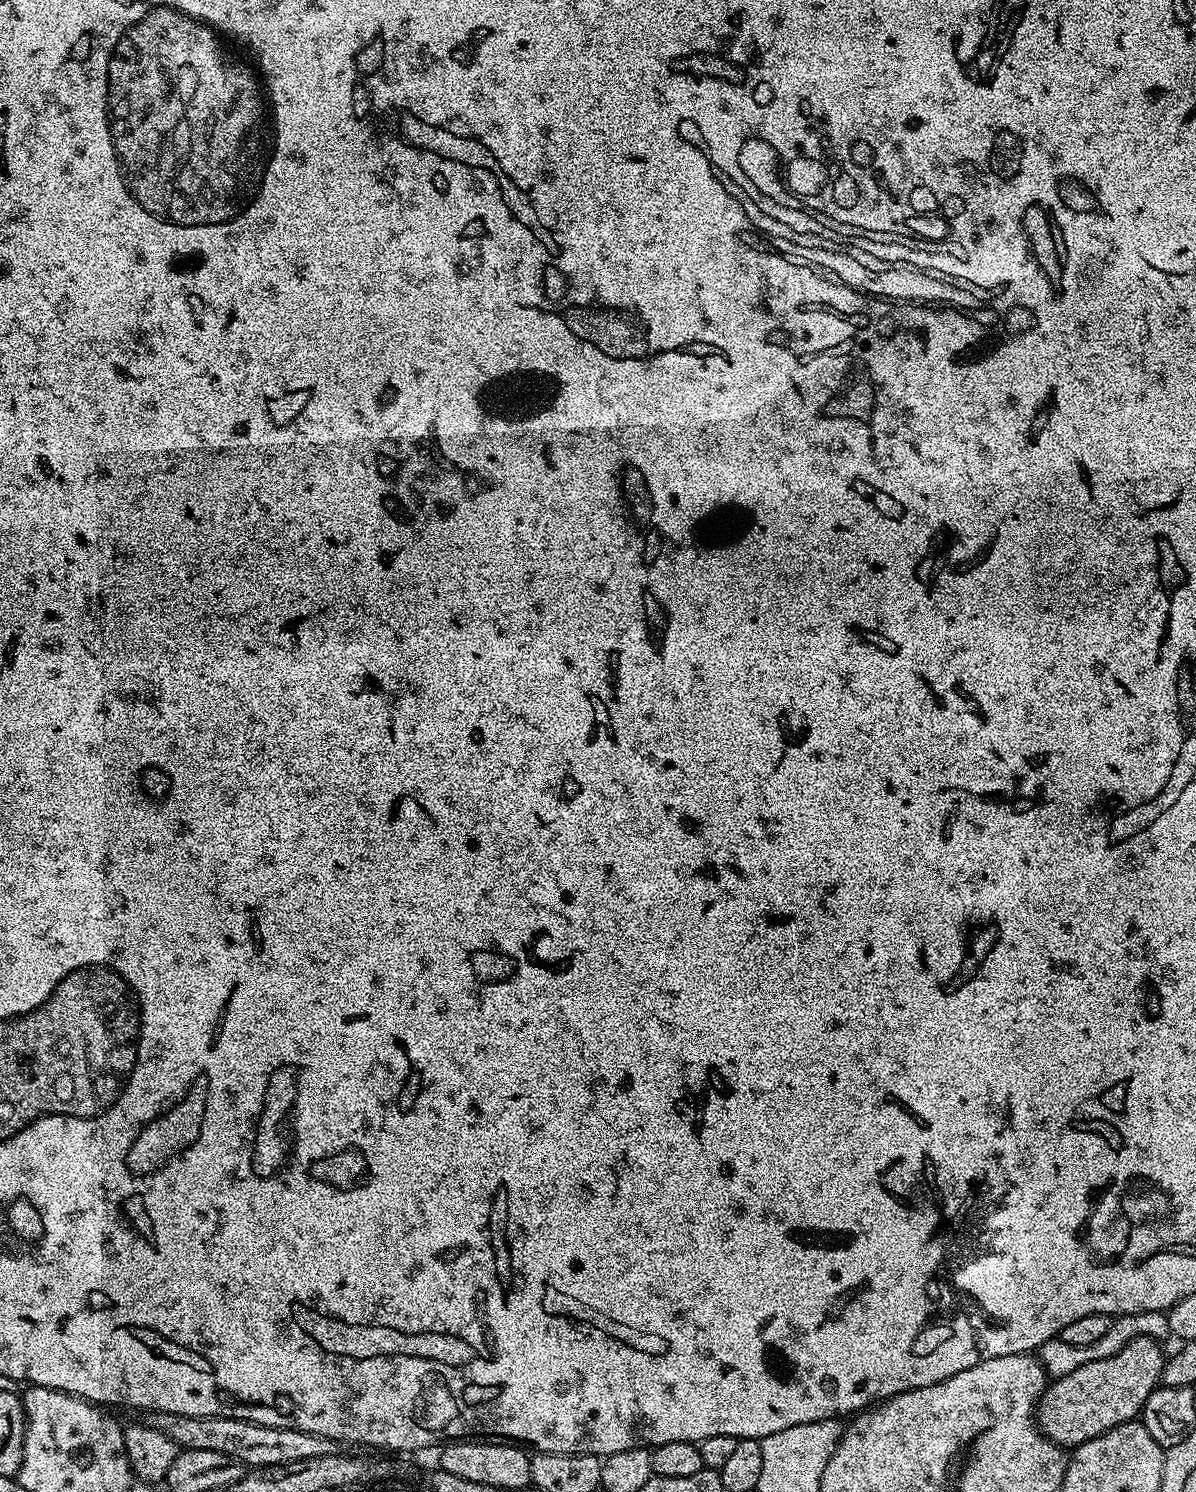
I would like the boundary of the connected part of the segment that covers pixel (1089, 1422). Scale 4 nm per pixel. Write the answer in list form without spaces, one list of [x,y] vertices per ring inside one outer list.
[[[1141,1334],[1110,1358],[1086,1362],[1070,1374],[1055,1377],[1038,1397],[1041,1430],[1054,1443],[1071,1450],[1114,1426],[1135,1421],[1146,1398],[1158,1386],[1165,1359],[1155,1342]]]

